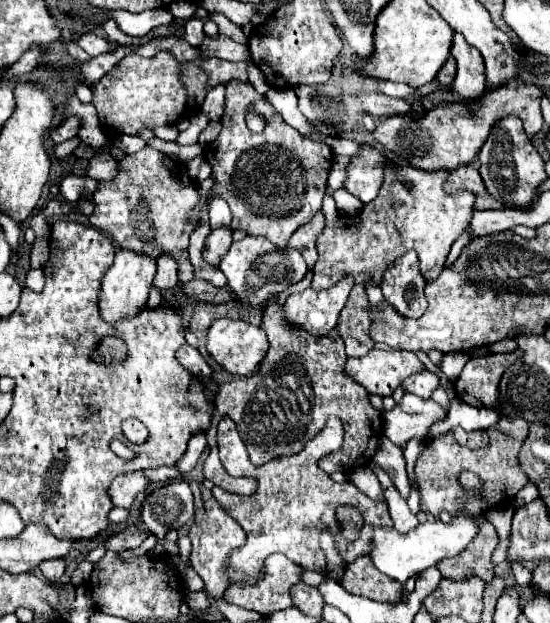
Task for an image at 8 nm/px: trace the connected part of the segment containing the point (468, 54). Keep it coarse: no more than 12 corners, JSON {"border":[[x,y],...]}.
{"border":[[460,33],[452,91],[468,101],[486,93],[482,55]]}

